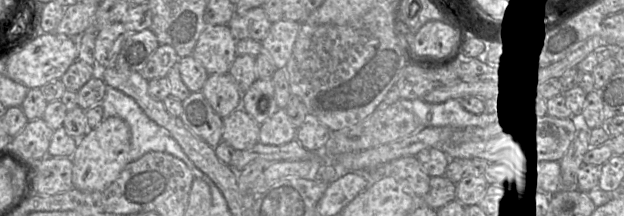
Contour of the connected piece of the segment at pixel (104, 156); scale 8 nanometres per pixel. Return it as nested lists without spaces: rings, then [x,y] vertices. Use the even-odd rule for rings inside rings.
[[[105,117],[95,128],[78,140],[71,160],[73,188],[81,191],[100,191],[117,179],[129,163],[131,132],[128,124],[119,117]]]

